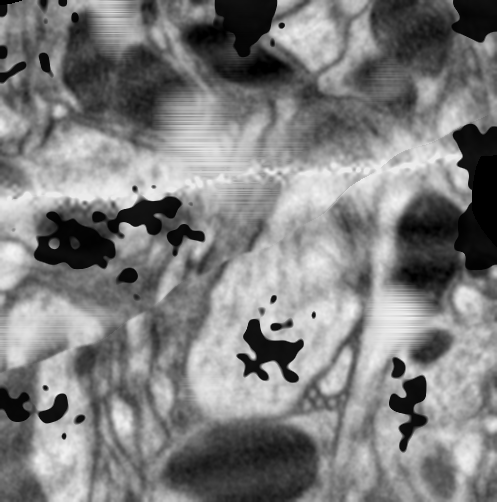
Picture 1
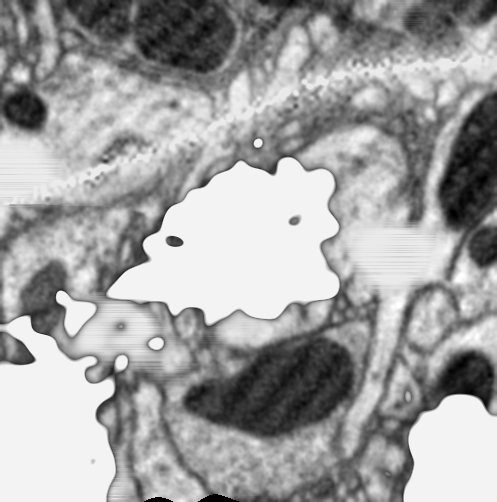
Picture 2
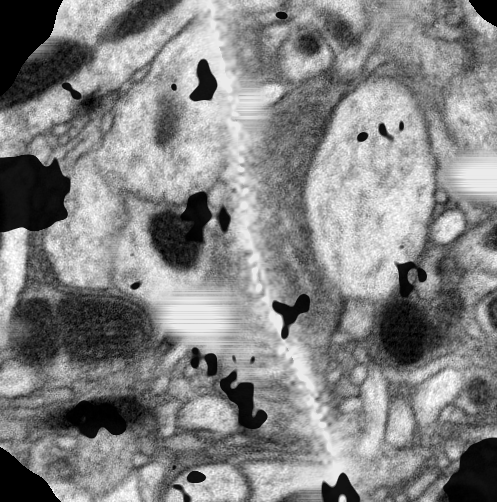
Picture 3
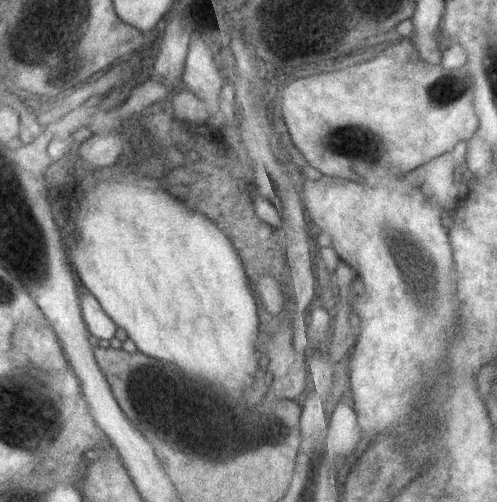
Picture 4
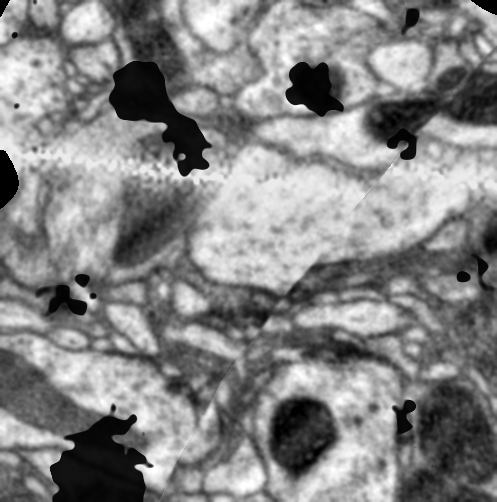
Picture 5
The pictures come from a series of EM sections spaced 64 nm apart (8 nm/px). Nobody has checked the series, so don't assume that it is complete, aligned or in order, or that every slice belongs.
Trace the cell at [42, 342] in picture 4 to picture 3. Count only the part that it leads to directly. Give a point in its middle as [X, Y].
[475, 286]

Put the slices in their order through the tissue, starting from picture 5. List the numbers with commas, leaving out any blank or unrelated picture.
5, 1, 2, 4, 3

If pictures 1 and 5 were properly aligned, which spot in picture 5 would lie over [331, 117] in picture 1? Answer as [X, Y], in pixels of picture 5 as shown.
[490, 250]

